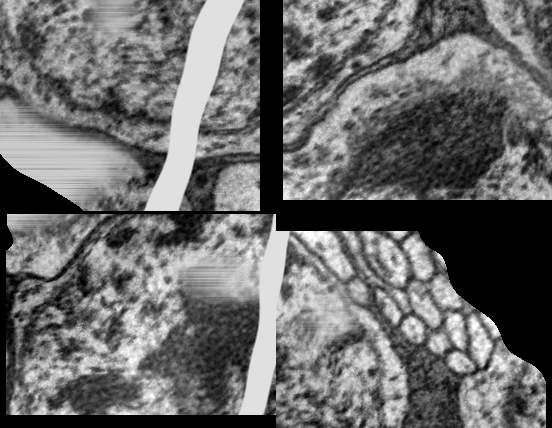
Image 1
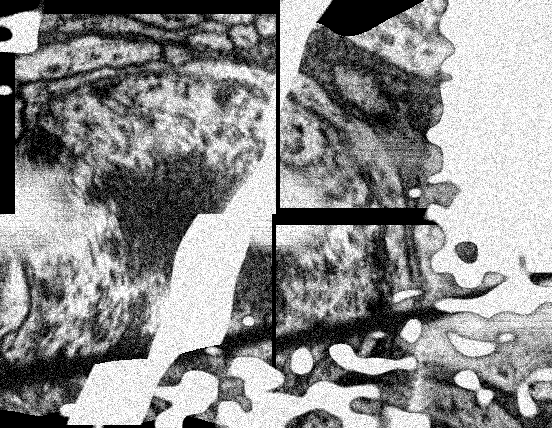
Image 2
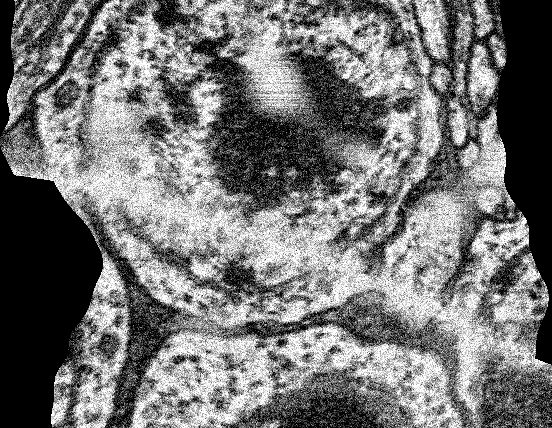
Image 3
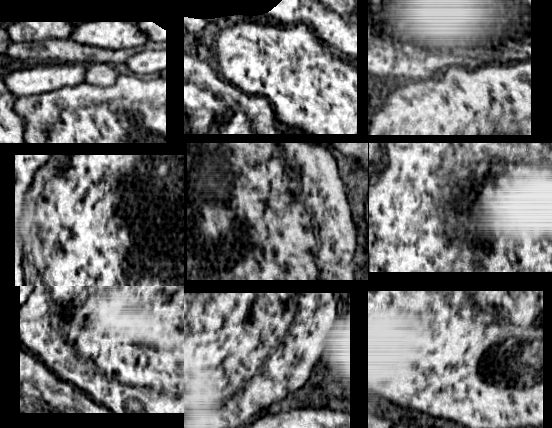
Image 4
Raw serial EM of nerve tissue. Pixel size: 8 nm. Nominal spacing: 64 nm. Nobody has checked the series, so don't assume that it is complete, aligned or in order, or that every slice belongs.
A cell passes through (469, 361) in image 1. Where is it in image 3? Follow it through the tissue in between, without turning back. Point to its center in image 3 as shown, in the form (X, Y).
(490, 202)

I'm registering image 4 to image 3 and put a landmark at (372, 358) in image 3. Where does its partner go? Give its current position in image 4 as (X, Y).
(397, 148)

